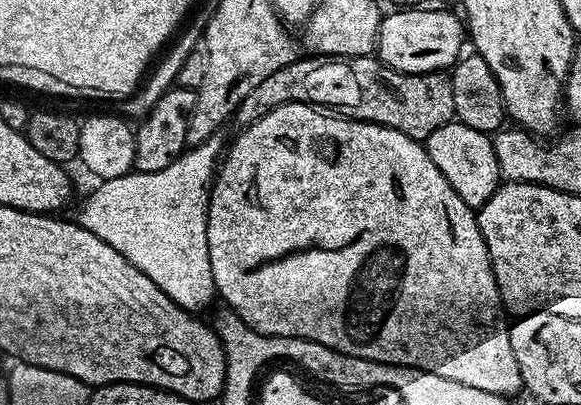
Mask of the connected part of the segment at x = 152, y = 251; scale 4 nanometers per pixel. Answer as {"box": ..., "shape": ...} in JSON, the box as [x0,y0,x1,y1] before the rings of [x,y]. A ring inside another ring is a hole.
{"box":[78,134,222,313],"shape":[[[219,134],[211,135],[202,145],[197,147],[188,147],[180,158],[174,161],[174,165],[166,165],[166,169],[158,169],[158,173],[142,173],[133,170],[122,177],[114,177],[113,179],[105,179],[99,184],[100,188],[89,197],[84,203],[84,208],[80,211],[78,222],[90,233],[97,235],[102,241],[106,241],[106,245],[110,245],[110,249],[114,249],[118,253],[122,253],[122,257],[126,257],[126,261],[130,261],[130,265],[134,265],[134,269],[138,269],[142,273],[146,273],[146,277],[150,277],[150,281],[154,281],[154,285],[158,285],[158,289],[162,289],[162,293],[166,293],[166,297],[170,297],[170,301],[182,308],[183,311],[200,313],[200,310],[207,305],[216,295],[216,286],[214,285],[214,277],[210,269],[210,253],[208,252],[208,234],[206,233],[206,225],[208,224],[208,197],[210,188],[214,182],[214,176],[218,171],[218,160],[222,155],[222,147],[220,151]]]}

